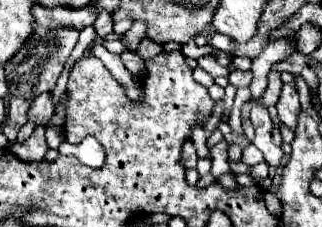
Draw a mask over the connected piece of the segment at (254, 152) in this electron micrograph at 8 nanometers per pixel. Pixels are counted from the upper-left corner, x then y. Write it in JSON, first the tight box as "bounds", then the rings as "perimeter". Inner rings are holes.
{"bounds":[242,145,264,165],"perimeter":[[[248,145],[244,151],[242,151],[242,163],[246,165],[256,165],[256,163],[262,163],[264,161],[264,155],[254,147],[254,145]]]}

